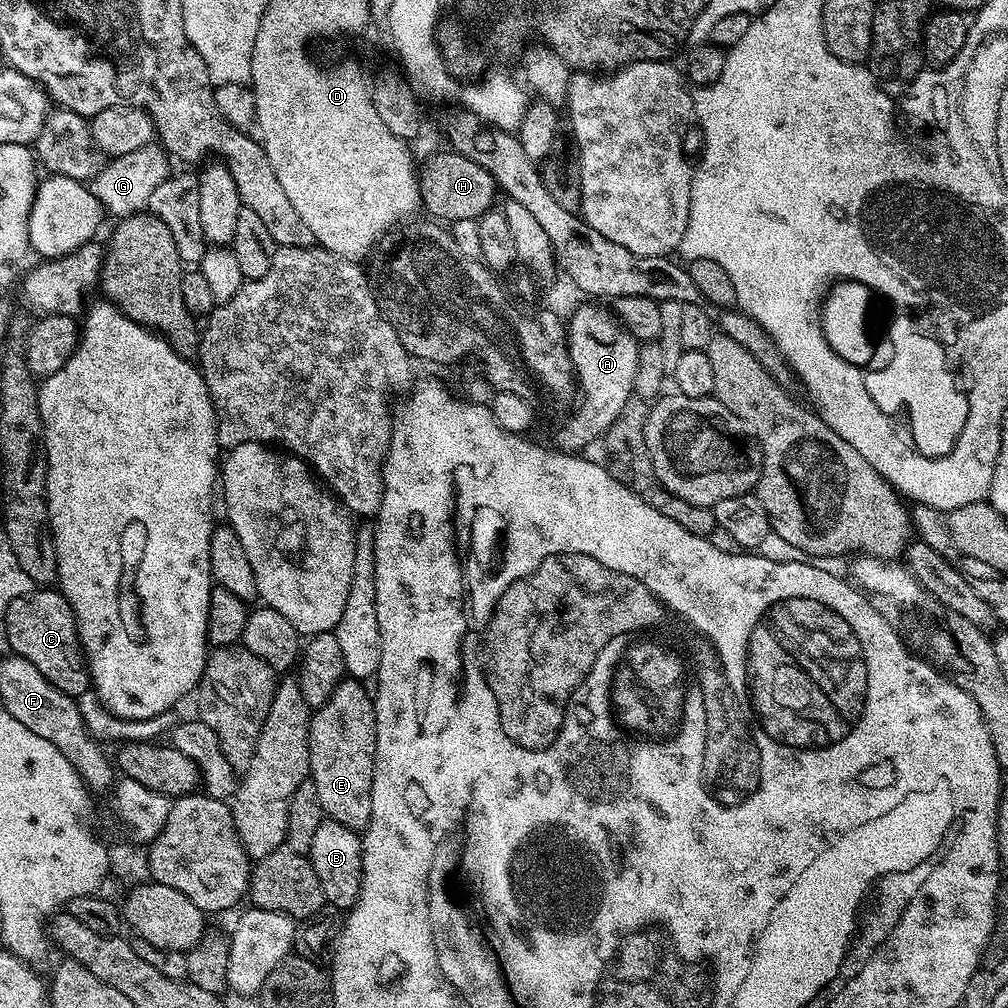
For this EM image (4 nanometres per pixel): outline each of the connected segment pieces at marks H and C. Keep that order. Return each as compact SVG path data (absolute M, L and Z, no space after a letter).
M455 150L447 151L440 152L437 156L430 157L425 164L419 165L420 203L423 211L428 211L425 213L429 217L440 222L453 222L458 219L476 220L497 203L496 179L470 157L463 156Z
M44 586L14 598L2 617L2 624L12 647L9 649L29 661L54 687L73 698L83 697L87 693L84 691L89 691L88 665L76 633L76 619L59 590Z

